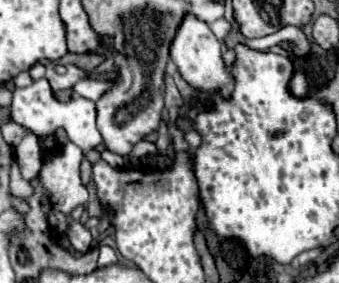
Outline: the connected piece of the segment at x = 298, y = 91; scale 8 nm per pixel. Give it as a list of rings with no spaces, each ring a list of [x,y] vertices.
[[[296,71],[292,81],[289,83],[291,93],[296,97],[306,97],[308,95],[308,79],[306,79],[306,73],[302,71]]]

